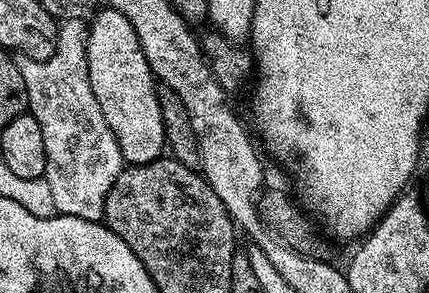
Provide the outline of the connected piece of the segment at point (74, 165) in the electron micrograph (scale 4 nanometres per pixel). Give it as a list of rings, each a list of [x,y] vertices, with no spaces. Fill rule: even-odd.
[[[80,25],[73,27],[76,28],[72,31],[72,63],[39,63],[21,55],[16,59],[16,64],[22,73],[22,81],[26,81],[28,111],[36,118],[38,125],[42,125],[42,142],[46,145],[48,158],[43,178],[47,179],[53,190],[57,212],[86,221],[100,221],[104,217],[106,197],[126,164],[110,125],[106,125],[106,117],[102,117],[102,105],[98,105],[98,97],[94,97],[94,89],[90,87],[85,28],[80,28]]]

